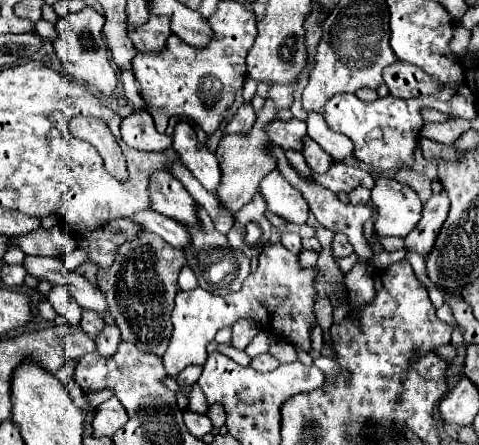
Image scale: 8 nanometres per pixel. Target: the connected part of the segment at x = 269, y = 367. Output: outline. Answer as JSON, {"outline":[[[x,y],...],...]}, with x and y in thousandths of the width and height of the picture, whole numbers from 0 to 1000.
{"outline":[[[562,793],[528,802],[528,811],[524,811],[524,825],[532,834],[570,834],[570,829],[578,829],[578,820],[582,820],[582,811],[570,807],[570,798],[562,798]]]}

